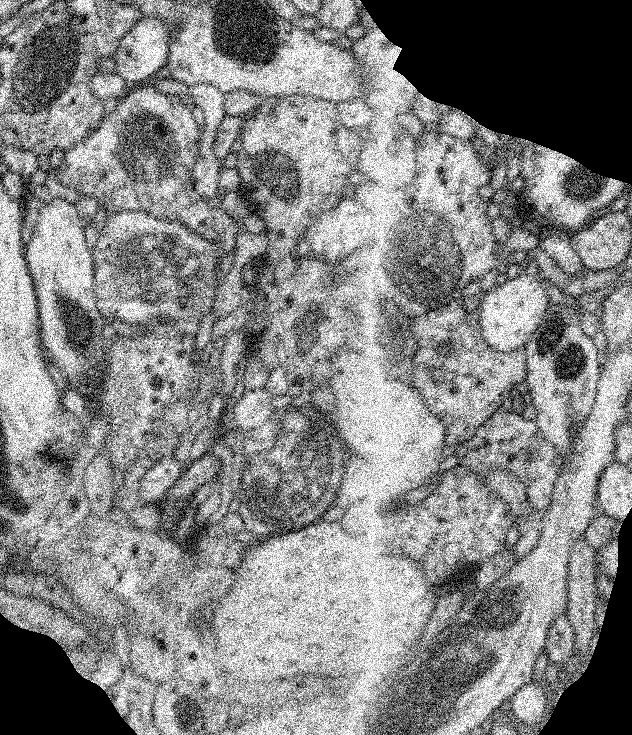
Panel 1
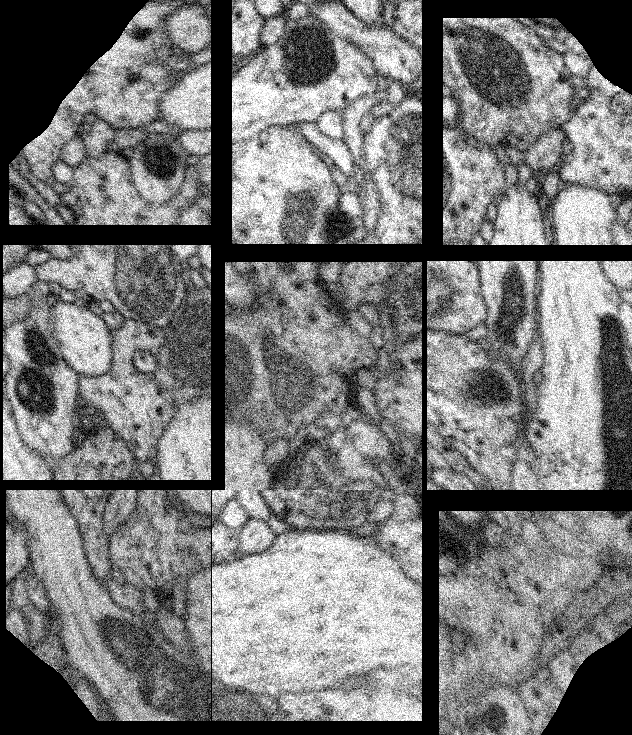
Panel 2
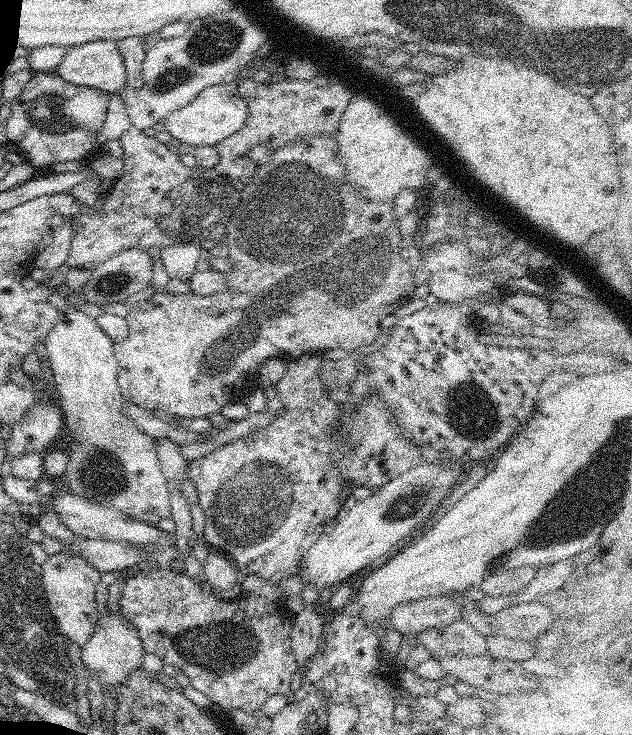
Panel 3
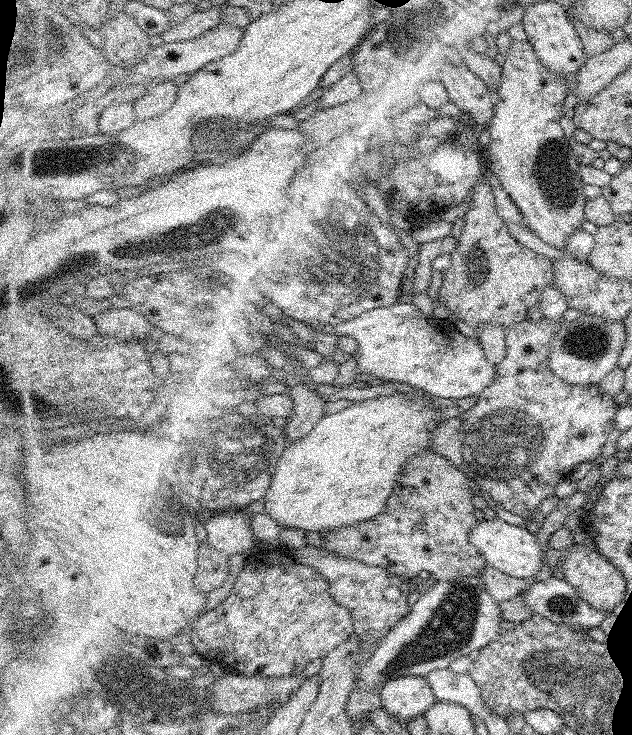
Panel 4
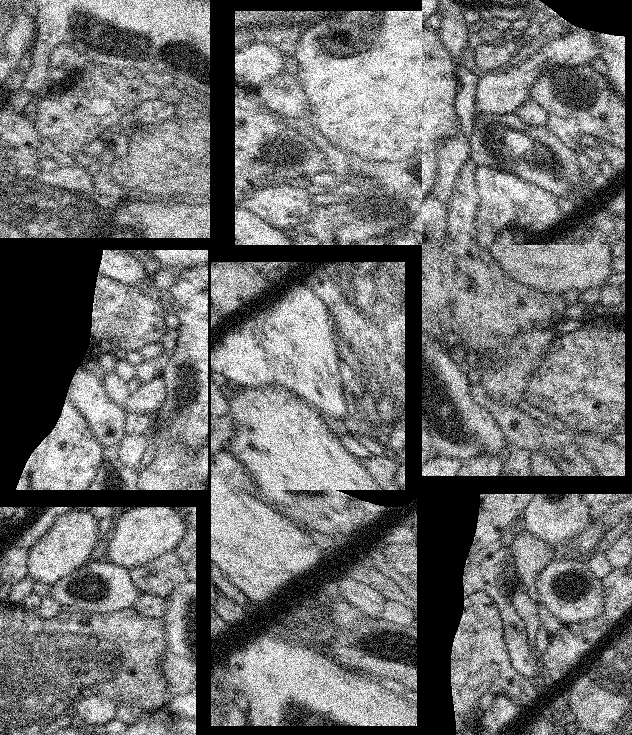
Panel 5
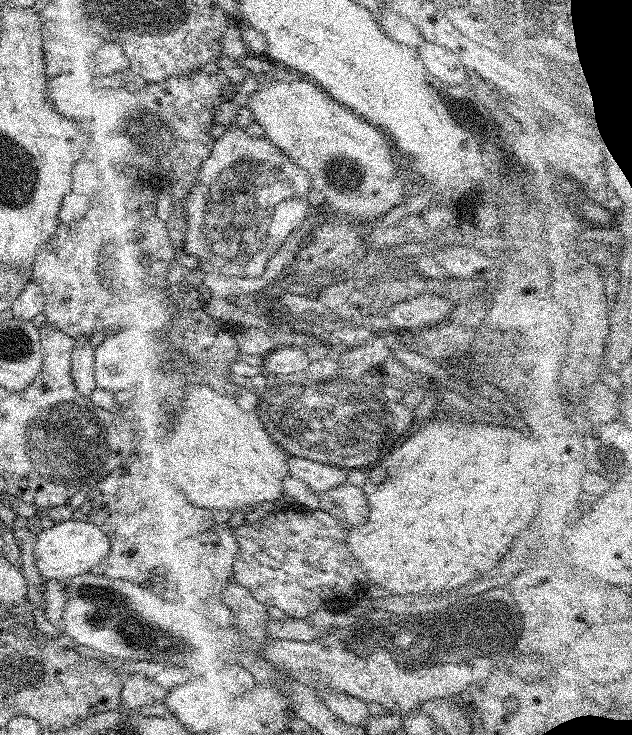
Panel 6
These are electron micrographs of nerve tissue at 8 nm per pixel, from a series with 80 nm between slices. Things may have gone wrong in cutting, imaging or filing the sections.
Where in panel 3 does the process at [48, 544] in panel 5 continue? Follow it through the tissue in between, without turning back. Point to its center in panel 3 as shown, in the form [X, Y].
[94, 63]

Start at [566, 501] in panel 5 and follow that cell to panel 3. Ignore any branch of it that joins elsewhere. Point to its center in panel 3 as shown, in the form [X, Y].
[7, 404]

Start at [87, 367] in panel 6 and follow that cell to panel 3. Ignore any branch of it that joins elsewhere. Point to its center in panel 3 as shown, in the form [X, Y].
[180, 259]

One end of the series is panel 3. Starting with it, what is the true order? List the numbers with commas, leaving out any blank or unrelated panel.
3, 2, 1, 6, 4, 5

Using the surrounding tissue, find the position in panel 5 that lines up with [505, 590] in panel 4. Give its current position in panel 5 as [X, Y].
[150, 583]

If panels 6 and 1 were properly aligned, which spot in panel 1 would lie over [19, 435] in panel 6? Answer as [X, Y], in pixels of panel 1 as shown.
[442, 206]

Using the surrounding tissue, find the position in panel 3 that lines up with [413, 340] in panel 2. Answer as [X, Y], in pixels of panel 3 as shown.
[389, 381]

